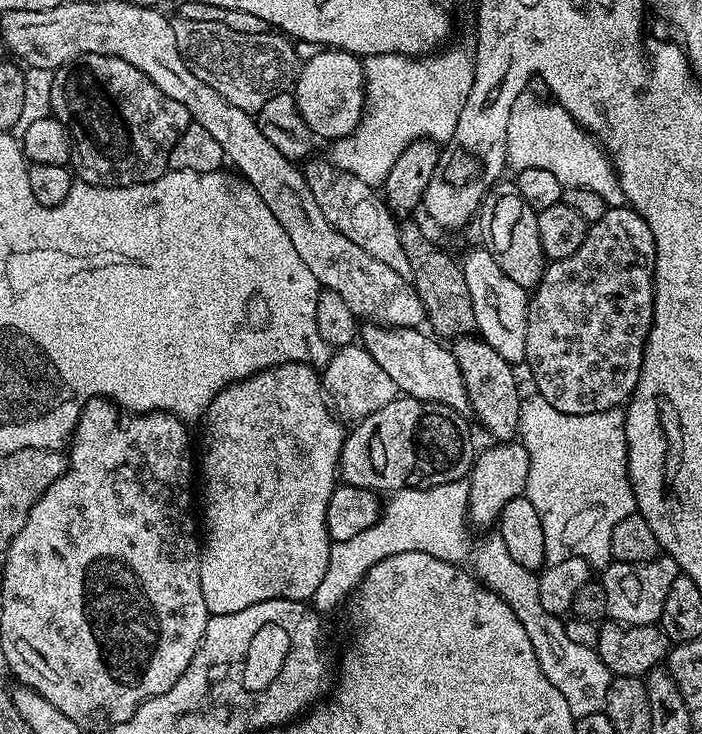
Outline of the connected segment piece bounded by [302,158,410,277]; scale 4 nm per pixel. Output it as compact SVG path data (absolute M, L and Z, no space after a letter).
M309 159L303 165L302 171L314 198L318 198L318 206L322 206L322 214L326 214L329 222L339 232L346 234L346 238L350 238L354 246L362 246L362 250L366 250L370 258L378 258L378 262L384 262L386 266L390 266L390 270L407 277L410 263L400 241L400 224L392 209L388 207L385 197L373 185L342 174L340 169L327 159L316 159Z

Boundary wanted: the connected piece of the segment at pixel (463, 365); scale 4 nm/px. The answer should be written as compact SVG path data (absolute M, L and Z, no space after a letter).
M479 335L457 336L450 344L454 358L458 362L458 370L462 370L462 380L466 382L466 394L468 395L468 407L471 415L476 415L475 423L485 428L496 442L512 442L517 439L520 431L520 401L522 399L522 391L516 385L516 376L513 365L506 362L506 358L502 358L502 354L498 354L498 350L494 350L494 346L490 346L485 340L480 339Z

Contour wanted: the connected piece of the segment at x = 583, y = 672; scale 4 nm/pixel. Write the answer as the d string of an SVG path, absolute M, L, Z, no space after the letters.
M499 542L478 545L472 556L472 564L475 575L512 607L514 614L522 622L522 628L526 630L526 634L530 634L530 642L534 646L538 664L542 666L542 674L546 674L546 678L550 678L550 682L558 686L558 694L566 698L566 706L570 706L573 716L579 718L601 711L613 674L604 665L595 648L578 646L578 642L570 639L561 617L551 616L546 610L542 610L539 575L526 570L526 566L518 566L518 562L510 558L510 550L506 550L506 546Z

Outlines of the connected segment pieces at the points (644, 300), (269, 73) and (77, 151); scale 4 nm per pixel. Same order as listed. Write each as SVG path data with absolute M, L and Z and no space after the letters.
M627 206L609 207L608 212L602 214L602 218L598 218L598 222L588 225L586 242L582 242L582 246L578 246L578 250L574 250L574 254L570 254L570 258L551 261L545 267L544 276L531 293L528 305L526 368L532 371L532 380L536 383L535 391L539 396L546 398L546 402L550 402L550 406L554 406L554 410L562 410L562 414L594 414L602 410L621 407L631 397L640 377L644 361L644 347L648 341L648 331L652 329L652 307L655 297L656 243L650 226L646 226L644 219L632 208Z
M182 15L172 20L172 29L182 58L204 77L207 84L214 86L222 98L234 102L238 110L255 114L270 102L270 98L289 91L296 83L297 45L279 31L242 34L230 30L222 22L191 21Z
M106 54L79 56L64 67L55 69L50 102L51 115L62 121L70 134L74 164L80 167L79 179L86 184L127 186L149 184L162 178L169 171L168 159L178 138L192 123L192 115L186 106L182 106L182 102L174 102L170 94L162 94L162 90L158 90L158 86L154 86L138 66L130 66L130 62Z

